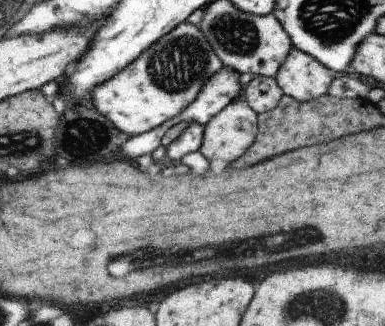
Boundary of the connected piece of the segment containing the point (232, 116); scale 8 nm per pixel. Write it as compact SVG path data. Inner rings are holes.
M241 98L228 103L204 125L204 142L202 155L208 161L224 161L230 163L248 151L257 134L257 113Z

